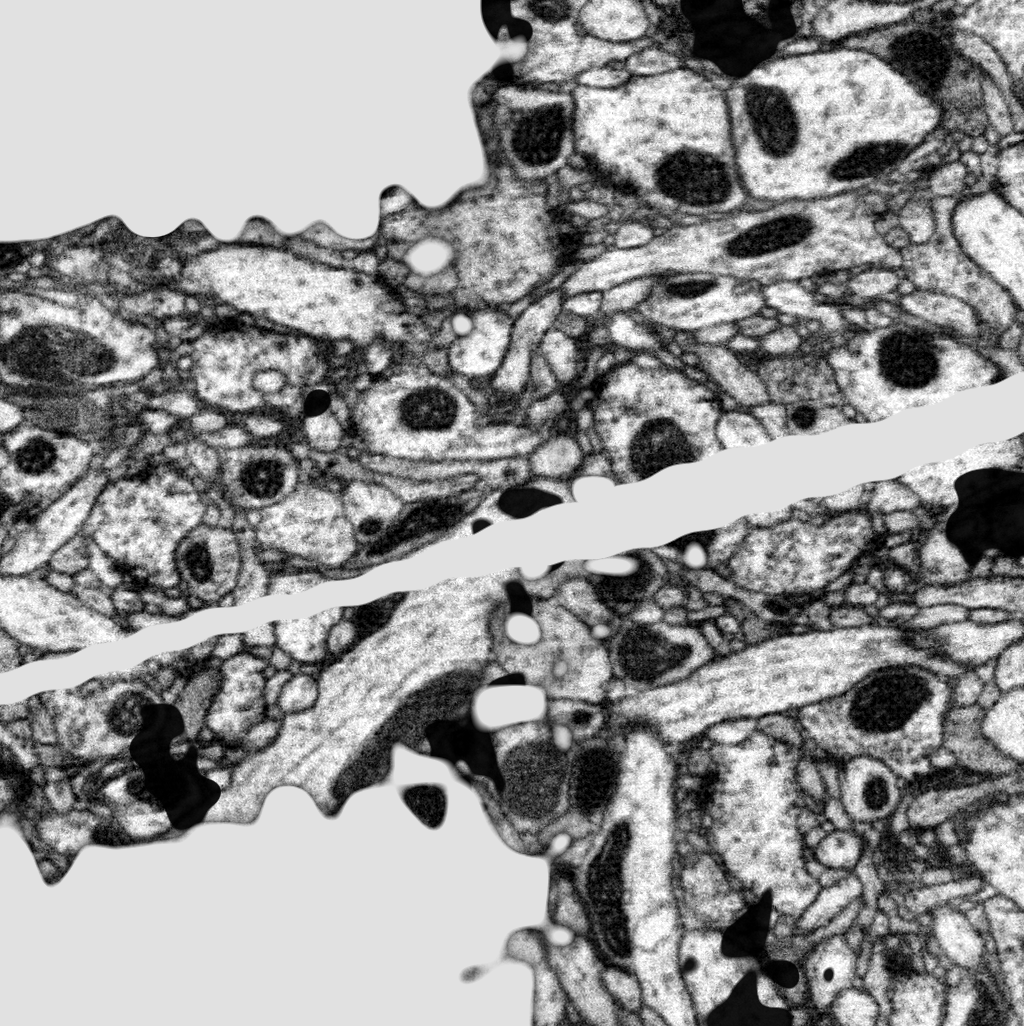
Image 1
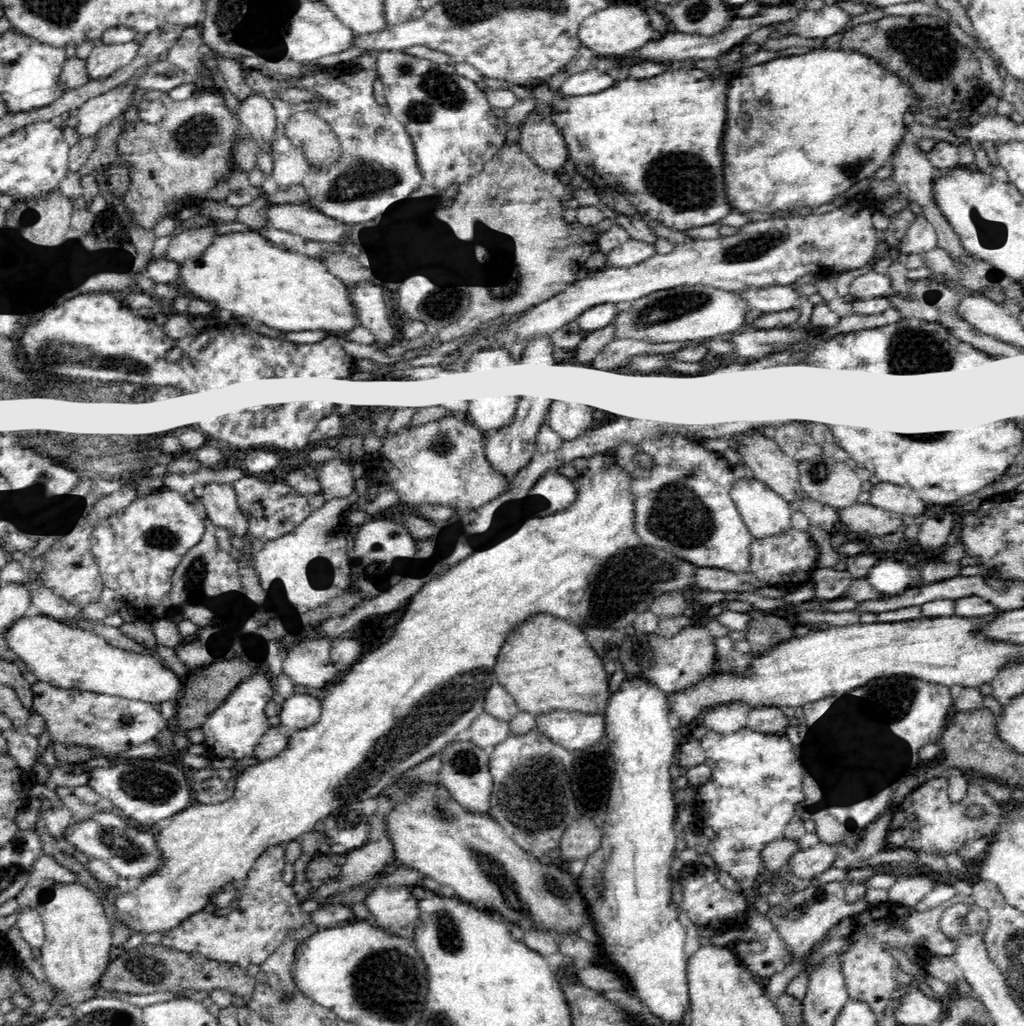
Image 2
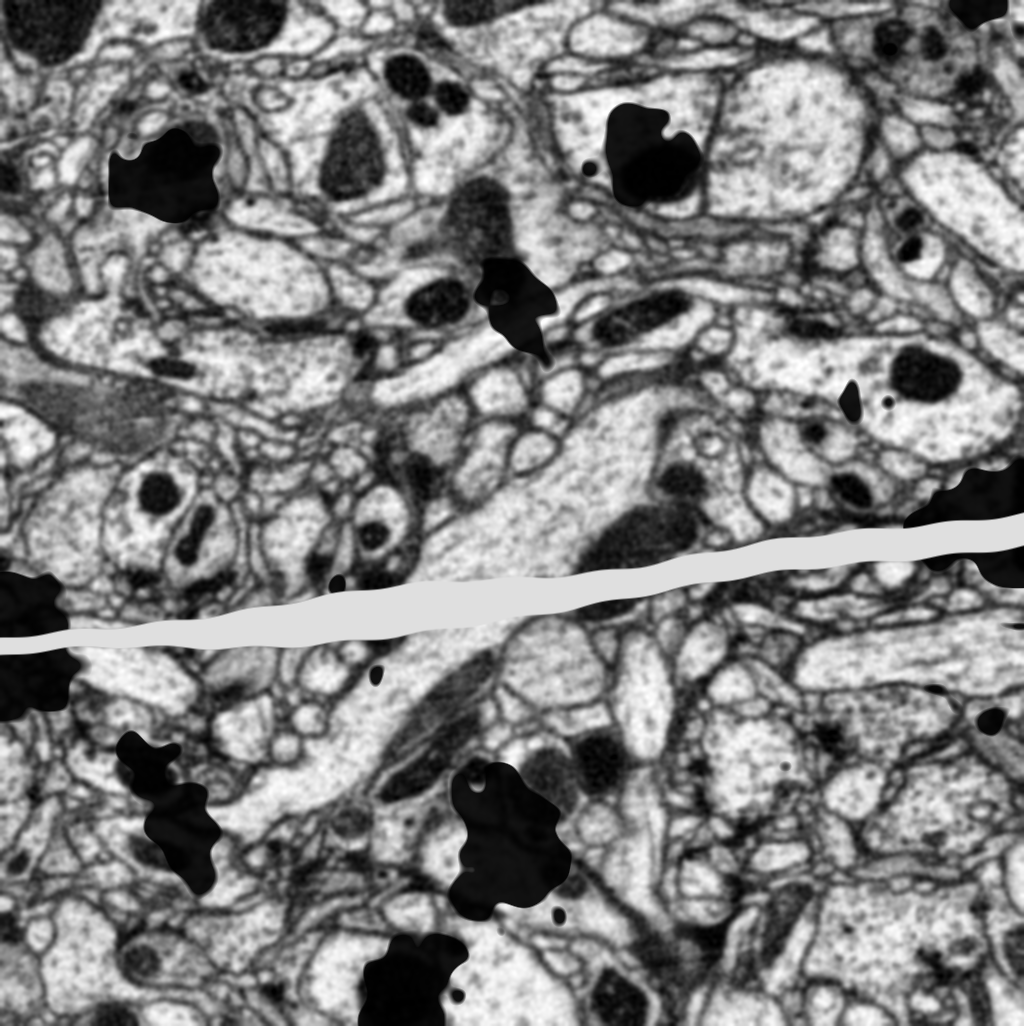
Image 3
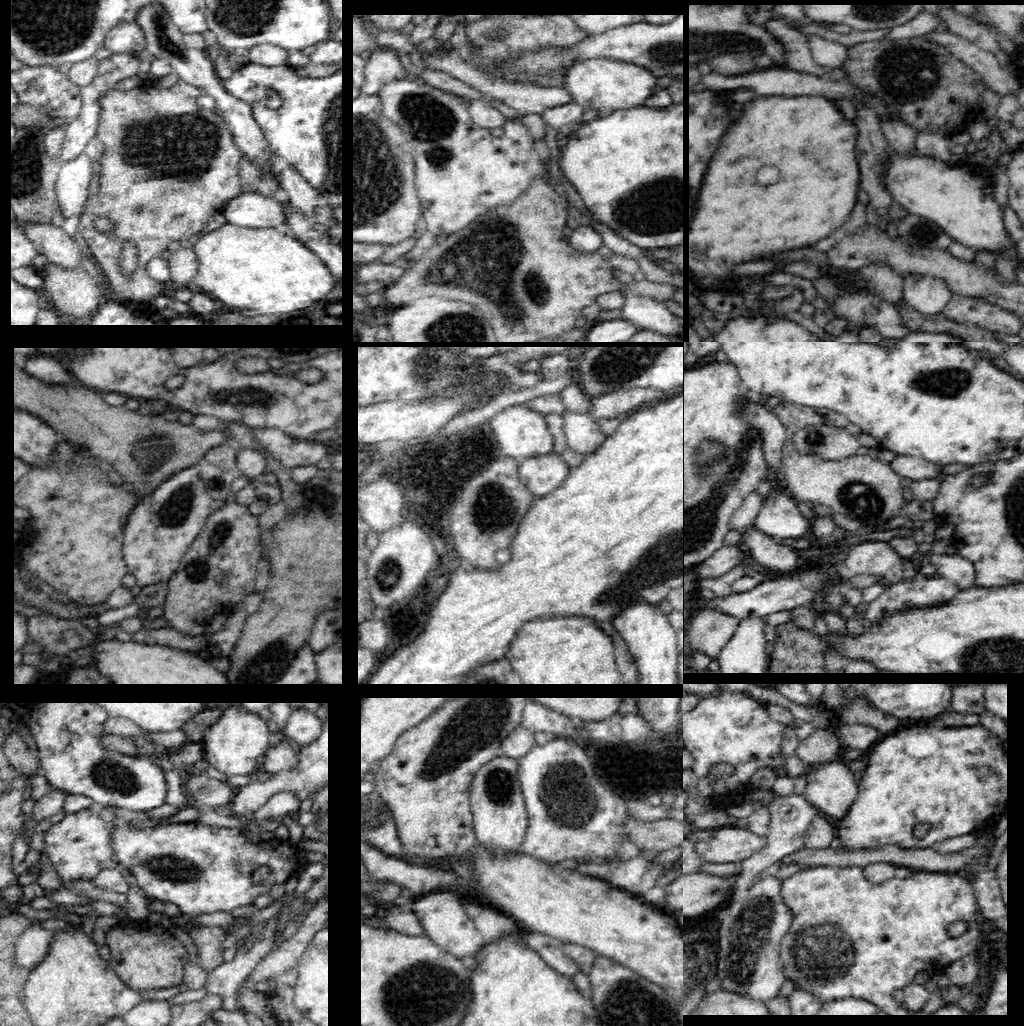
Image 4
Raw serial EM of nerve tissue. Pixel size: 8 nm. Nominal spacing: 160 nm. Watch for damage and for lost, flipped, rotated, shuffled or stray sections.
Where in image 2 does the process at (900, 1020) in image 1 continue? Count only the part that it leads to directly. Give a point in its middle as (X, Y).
(914, 1009)

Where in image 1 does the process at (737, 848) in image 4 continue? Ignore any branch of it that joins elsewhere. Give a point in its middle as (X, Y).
(840, 850)

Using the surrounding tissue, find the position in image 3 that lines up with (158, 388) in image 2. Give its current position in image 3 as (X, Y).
(156, 383)

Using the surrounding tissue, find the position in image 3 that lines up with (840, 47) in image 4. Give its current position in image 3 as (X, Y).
(832, 21)

